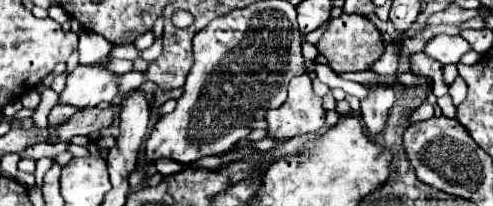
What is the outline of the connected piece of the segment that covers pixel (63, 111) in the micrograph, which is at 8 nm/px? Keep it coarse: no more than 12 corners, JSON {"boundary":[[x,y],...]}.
{"boundary":[[53,106],[49,114],[49,144],[57,142],[57,126],[67,122],[77,108]]}

